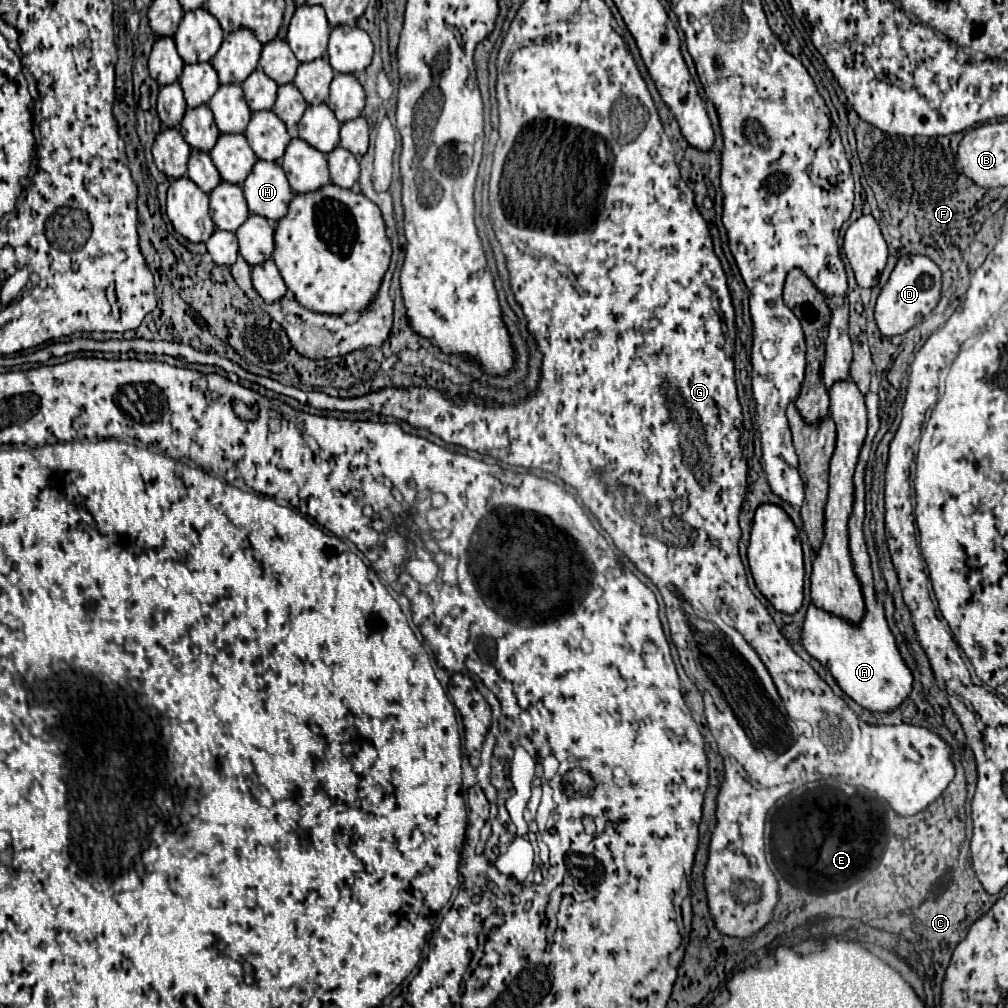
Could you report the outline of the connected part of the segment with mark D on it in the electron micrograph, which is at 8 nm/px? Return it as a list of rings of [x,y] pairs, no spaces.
[[[923,254],[903,256],[899,258],[895,270],[891,272],[889,282],[881,290],[875,304],[875,322],[883,336],[895,336],[907,332],[913,324],[921,322],[925,314],[929,314],[941,296],[941,270],[939,266]]]

